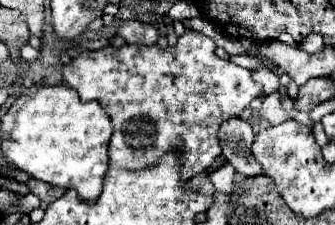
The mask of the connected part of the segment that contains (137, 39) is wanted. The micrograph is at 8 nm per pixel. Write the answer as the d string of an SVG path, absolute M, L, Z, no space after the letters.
M125 21L117 29L117 35L121 35L131 45L155 45L159 39L159 33L153 25L141 23L141 21Z

